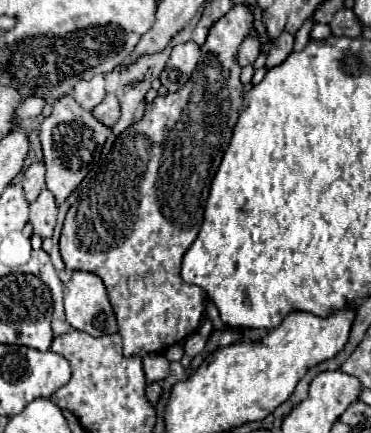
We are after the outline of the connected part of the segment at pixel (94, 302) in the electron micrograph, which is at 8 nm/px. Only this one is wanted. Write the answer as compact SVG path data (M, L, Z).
M75 271L65 285L65 317L77 331L93 337L117 333L115 313L103 281L95 273Z

